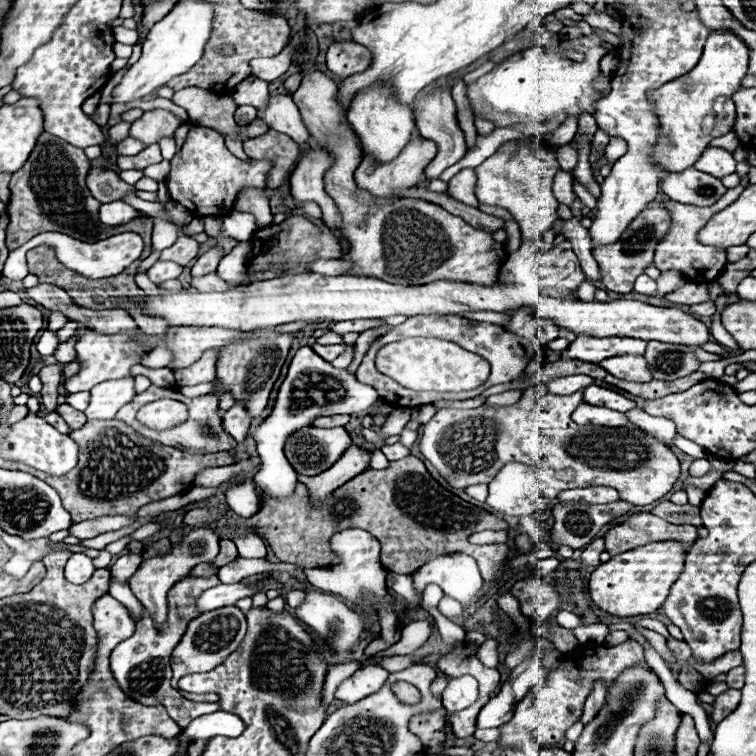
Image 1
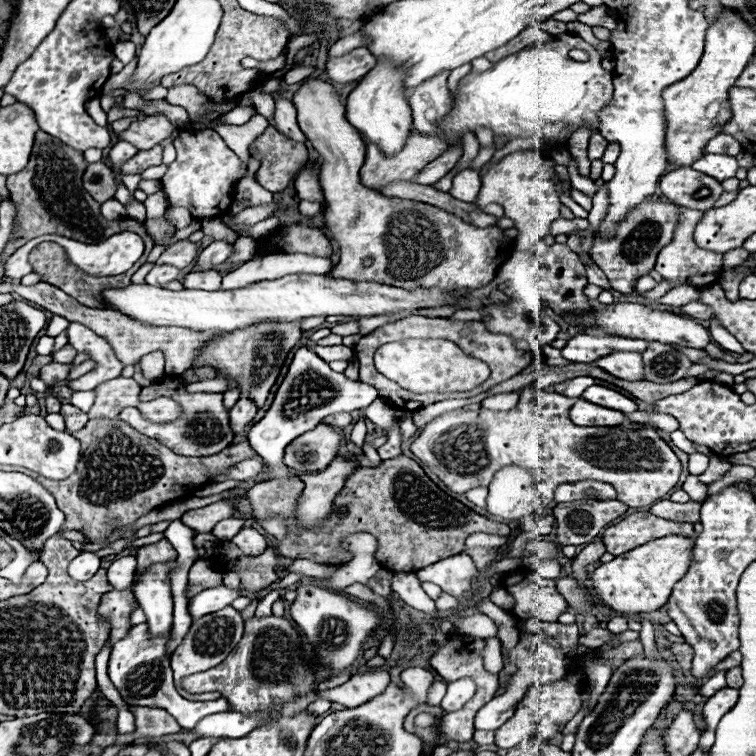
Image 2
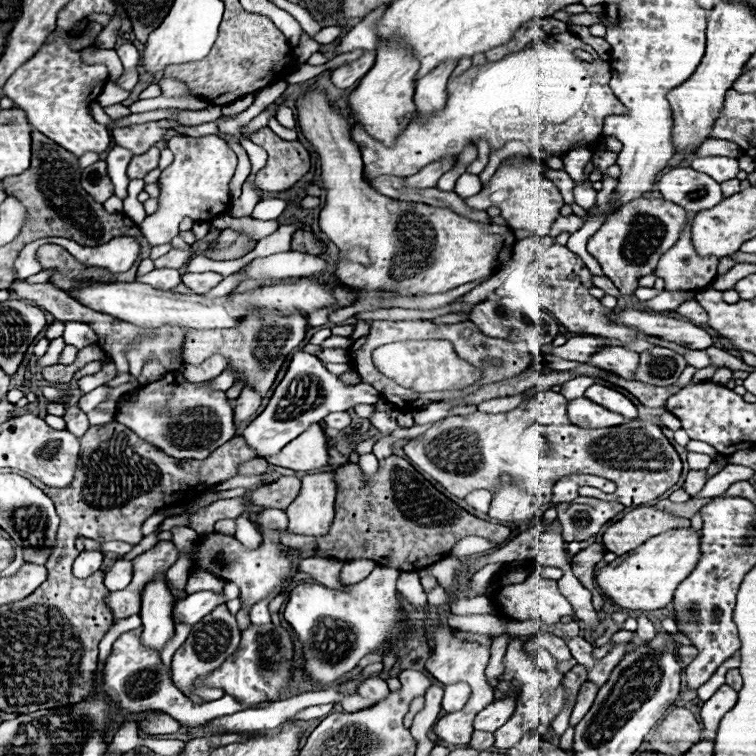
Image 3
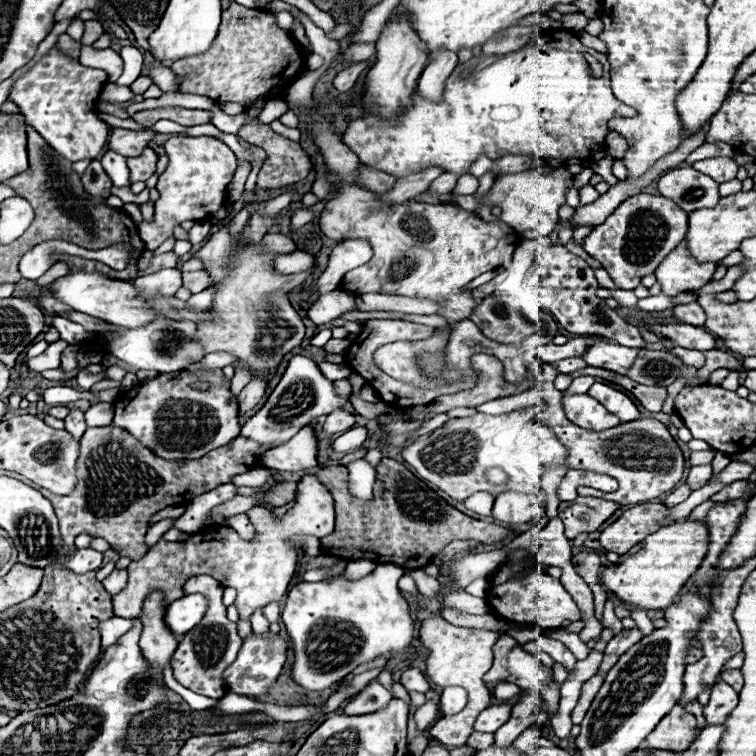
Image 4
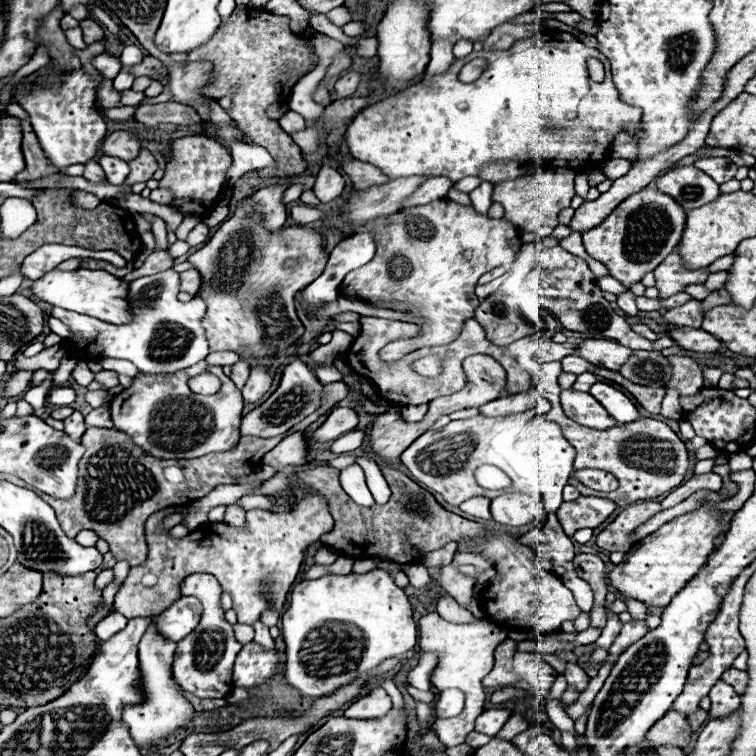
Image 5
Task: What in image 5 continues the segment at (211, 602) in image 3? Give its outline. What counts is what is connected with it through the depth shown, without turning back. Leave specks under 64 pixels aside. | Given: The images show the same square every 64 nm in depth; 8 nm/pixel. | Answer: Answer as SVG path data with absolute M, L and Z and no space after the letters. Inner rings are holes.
M182 596L172 608L164 610L154 618L156 632L170 642L180 642L186 638L200 622L202 608L200 602L192 596Z

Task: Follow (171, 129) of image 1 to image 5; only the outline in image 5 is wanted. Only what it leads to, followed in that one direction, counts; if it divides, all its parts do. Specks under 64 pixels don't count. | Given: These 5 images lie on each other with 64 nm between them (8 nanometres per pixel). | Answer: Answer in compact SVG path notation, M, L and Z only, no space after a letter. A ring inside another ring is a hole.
M112 132L104 142L102 142L102 152L104 156L114 156L124 162L134 160L142 150L142 140L130 132Z

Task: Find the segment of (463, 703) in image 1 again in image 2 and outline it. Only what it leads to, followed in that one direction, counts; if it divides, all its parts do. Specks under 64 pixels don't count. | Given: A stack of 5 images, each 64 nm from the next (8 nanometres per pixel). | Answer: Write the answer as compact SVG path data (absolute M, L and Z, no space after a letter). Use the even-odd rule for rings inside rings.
M460 678L456 682L448 682L448 690L446 690L446 696L442 700L442 708L446 712L460 710L474 696L474 692L476 692L476 686L468 678Z

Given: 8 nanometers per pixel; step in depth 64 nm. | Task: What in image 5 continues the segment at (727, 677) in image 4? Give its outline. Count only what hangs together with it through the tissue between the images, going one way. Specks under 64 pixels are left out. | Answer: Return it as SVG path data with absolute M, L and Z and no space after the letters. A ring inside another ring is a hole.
M728 668L728 670L722 674L722 680L728 682L730 686L734 686L738 694L744 694L744 692L746 692L746 686L748 686L748 672L736 670L736 668Z

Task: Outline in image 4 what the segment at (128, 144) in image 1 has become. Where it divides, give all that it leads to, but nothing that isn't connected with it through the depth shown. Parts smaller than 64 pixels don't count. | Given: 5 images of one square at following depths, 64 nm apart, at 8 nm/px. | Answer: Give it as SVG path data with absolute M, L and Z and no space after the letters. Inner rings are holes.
M106 152L102 158L102 168L106 170L106 174L110 176L112 184L114 186L128 186L128 166L126 166L126 160L124 156L116 154L116 152Z

